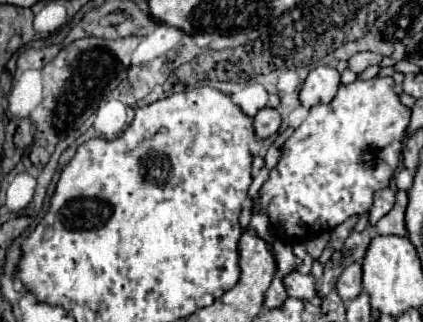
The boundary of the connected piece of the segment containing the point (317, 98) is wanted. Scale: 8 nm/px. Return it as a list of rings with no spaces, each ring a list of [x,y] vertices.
[[[319,66],[309,72],[309,76],[301,88],[299,100],[305,108],[313,108],[319,102],[327,104],[335,98],[339,86],[341,86],[341,74],[337,72],[337,68]]]

